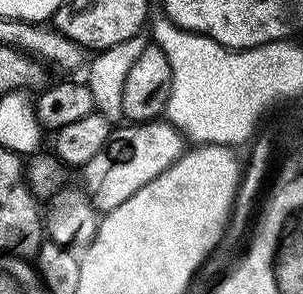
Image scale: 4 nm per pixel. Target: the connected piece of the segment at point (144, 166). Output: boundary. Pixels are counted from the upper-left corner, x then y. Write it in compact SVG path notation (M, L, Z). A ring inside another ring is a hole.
M167 122L127 123L125 127L111 135L108 150L99 152L80 168L85 195L102 214L116 210L120 202L128 202L140 186L152 182L152 178L168 170L168 166L175 164L188 148L182 133Z

